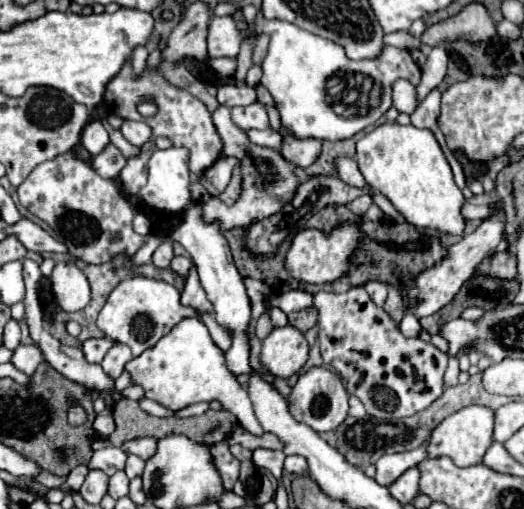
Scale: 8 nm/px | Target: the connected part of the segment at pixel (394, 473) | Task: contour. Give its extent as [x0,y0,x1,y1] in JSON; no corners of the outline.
[376,445,424,487]

